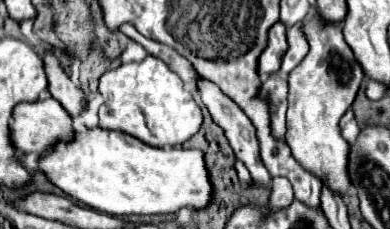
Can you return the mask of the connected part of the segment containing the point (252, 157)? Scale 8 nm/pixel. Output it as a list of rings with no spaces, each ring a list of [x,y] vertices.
[[[200,80],[200,82],[198,82],[198,90],[200,90],[202,102],[204,102],[204,106],[208,108],[210,116],[214,118],[214,122],[224,128],[226,138],[228,138],[228,142],[230,142],[230,146],[232,146],[236,158],[242,160],[244,166],[250,170],[254,184],[260,186],[260,188],[270,188],[272,176],[270,176],[270,172],[266,172],[266,166],[262,164],[262,160],[260,160],[260,156],[258,156],[258,140],[256,140],[256,136],[254,136],[254,124],[250,124],[250,118],[246,118],[246,114],[242,112],[242,108],[238,108],[238,104],[234,104],[234,100],[230,100],[216,84],[212,84],[212,82],[208,82],[208,80]]]

